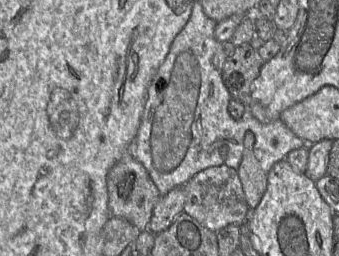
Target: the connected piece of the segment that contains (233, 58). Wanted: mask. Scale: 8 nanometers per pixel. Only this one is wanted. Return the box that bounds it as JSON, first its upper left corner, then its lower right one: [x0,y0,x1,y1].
[222,44,263,106]

